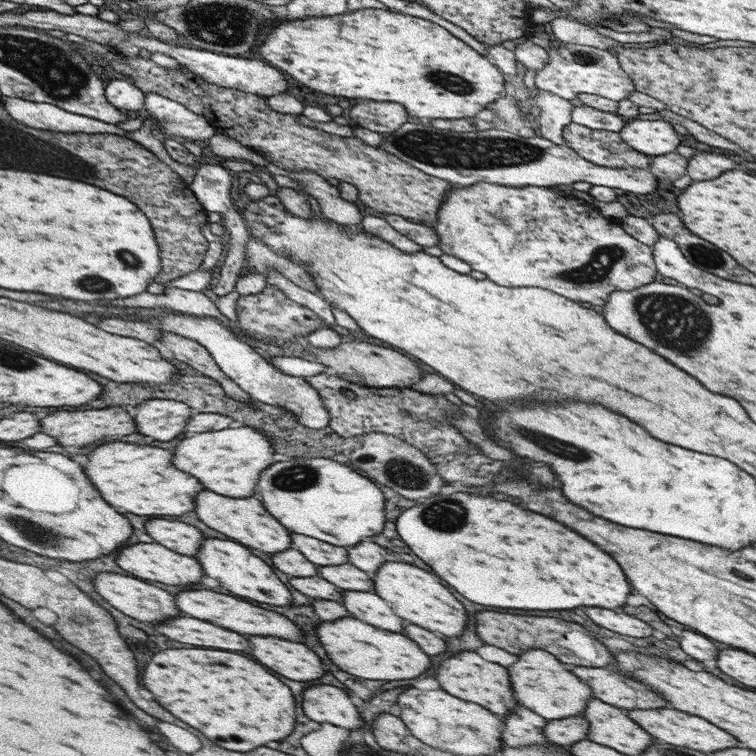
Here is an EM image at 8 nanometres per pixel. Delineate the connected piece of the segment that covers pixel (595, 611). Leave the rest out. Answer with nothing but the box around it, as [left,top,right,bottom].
[586,608,656,638]

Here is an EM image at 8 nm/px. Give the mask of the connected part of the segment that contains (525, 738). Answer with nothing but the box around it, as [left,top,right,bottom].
[502,706,546,747]

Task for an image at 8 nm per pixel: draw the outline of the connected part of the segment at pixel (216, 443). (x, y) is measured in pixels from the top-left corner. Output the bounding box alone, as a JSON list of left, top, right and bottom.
[174,425,274,498]

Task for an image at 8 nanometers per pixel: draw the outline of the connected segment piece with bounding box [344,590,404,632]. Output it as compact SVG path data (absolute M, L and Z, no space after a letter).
M348 590L344 592L344 606L350 612L352 618L364 620L376 628L382 630L392 630L392 632L404 632L404 620L398 618L388 604L376 596L376 594L364 594L364 592L354 592Z

